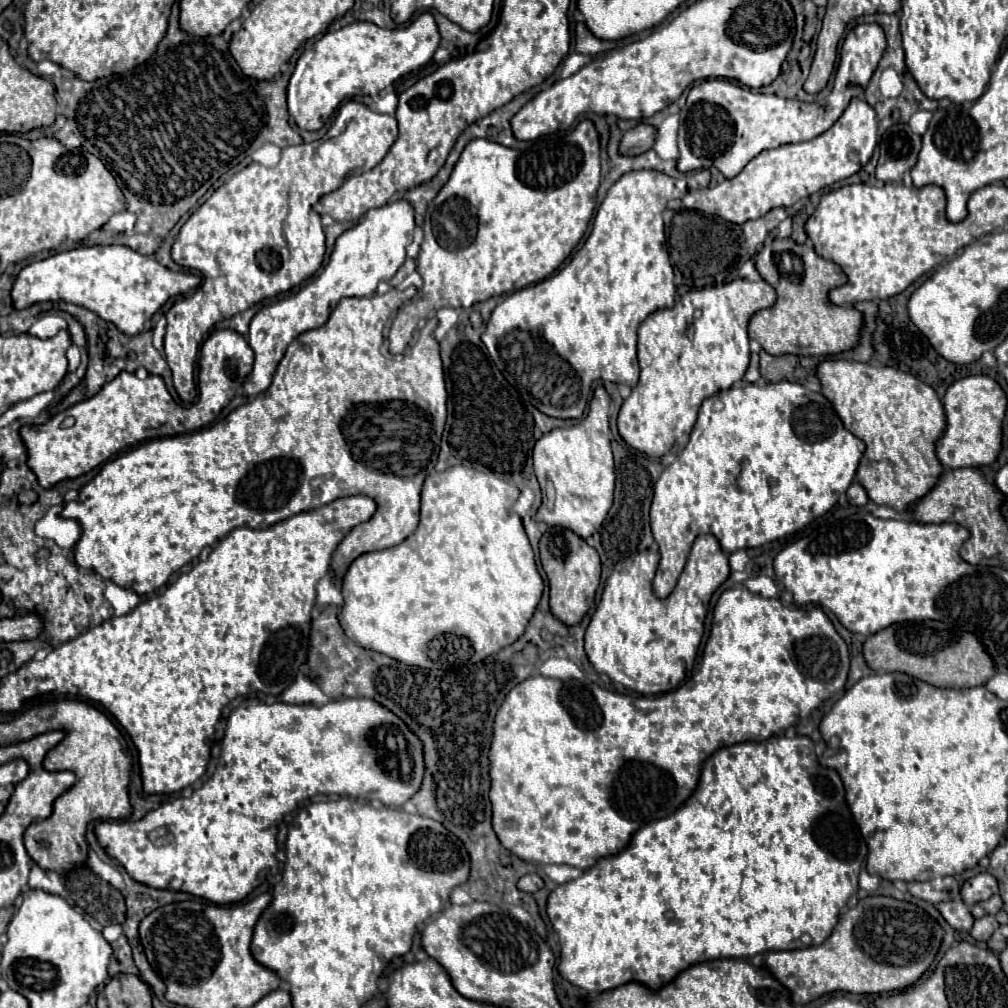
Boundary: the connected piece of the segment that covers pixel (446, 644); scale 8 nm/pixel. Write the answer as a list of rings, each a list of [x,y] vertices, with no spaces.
[[[450,466],[442,472],[430,474],[422,486],[422,512],[420,512],[416,532],[410,534],[404,542],[400,542],[394,548],[362,554],[350,564],[350,568],[342,580],[344,604],[338,614],[340,626],[344,626],[344,634],[348,634],[348,638],[352,638],[352,642],[356,642],[358,646],[364,646],[364,648],[380,652],[380,654],[388,654],[390,658],[396,658],[398,662],[408,662],[408,666],[424,666],[428,670],[436,670],[436,666],[456,666],[456,664],[464,664],[464,662],[480,662],[488,654],[496,654],[496,650],[502,650],[504,646],[510,646],[512,642],[516,642],[516,638],[520,638],[520,634],[524,634],[524,630],[542,598],[542,592],[544,592],[544,580],[542,580],[540,572],[536,570],[532,546],[528,542],[520,516],[512,508],[519,493],[517,484],[500,480],[500,476],[489,468],[476,470],[476,468],[466,468],[466,466]]]

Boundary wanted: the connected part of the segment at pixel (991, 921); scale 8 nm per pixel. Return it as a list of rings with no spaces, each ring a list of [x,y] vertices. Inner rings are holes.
[[[984,916],[984,918],[978,918],[970,930],[970,936],[976,940],[976,942],[986,942],[992,932],[998,928],[1000,924],[996,922],[994,916]]]

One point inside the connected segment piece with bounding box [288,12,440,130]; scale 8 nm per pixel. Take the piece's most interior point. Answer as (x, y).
(361, 58)

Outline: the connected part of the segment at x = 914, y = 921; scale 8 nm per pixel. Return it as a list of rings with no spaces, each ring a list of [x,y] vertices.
[[[868,896],[840,916],[836,928],[832,930],[828,940],[824,940],[820,946],[808,946],[802,950],[786,950],[786,952],[768,952],[764,958],[764,968],[784,988],[788,988],[792,1004],[806,1004],[834,990],[854,994],[892,992],[914,984],[928,970],[928,966],[936,958],[942,936],[944,930],[940,928],[940,924],[934,918],[930,918],[922,908],[888,896]]]

